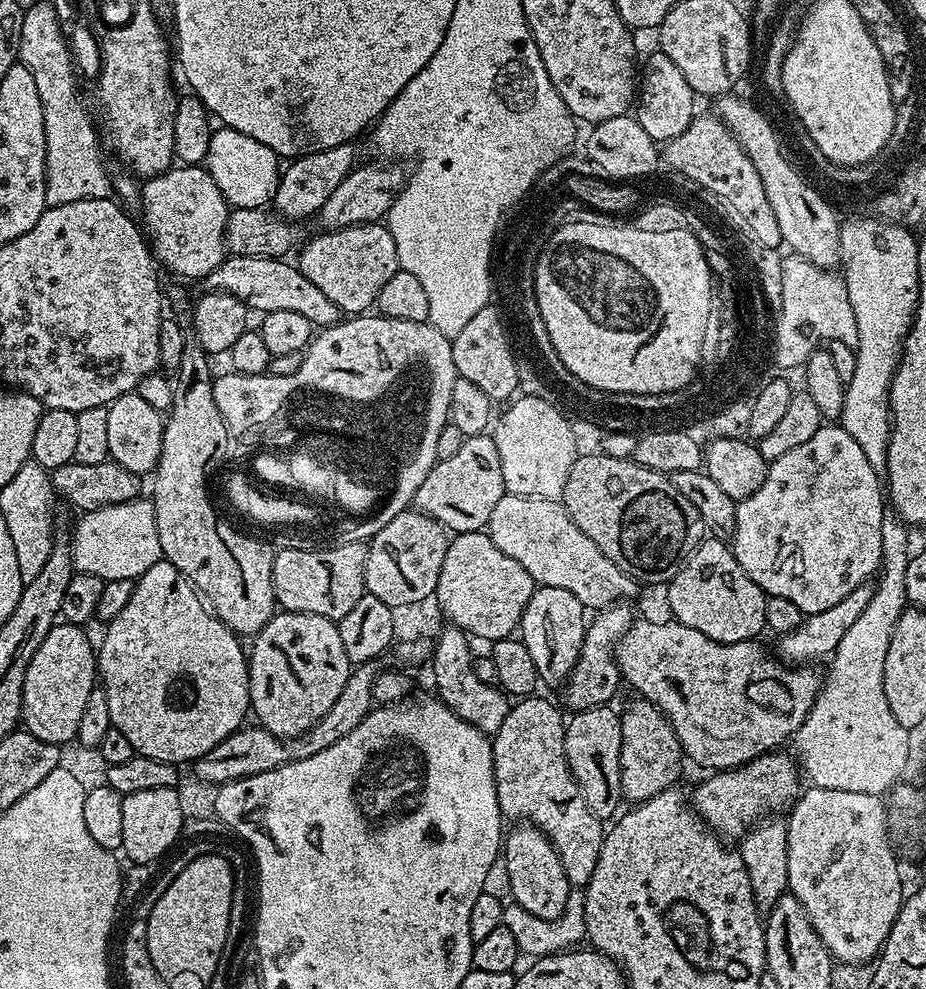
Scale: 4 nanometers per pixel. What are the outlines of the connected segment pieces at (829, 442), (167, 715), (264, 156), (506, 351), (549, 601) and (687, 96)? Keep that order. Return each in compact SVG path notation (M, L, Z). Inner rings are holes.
M821 426L818 434L814 434L814 438L810 438L810 442L802 442L802 446L797 446L795 450L782 454L782 458L771 461L762 486L758 486L758 490L754 490L754 494L750 494L750 498L737 503L736 533L732 535L730 547L736 560L742 566L742 570L746 570L746 574L750 574L750 578L765 594L786 598L786 602L794 602L794 606L798 606L801 614L813 616L822 610L830 610L830 606L842 602L842 598L846 598L854 590L858 590L858 586L869 583L879 573L884 559L882 554L882 522L886 515L884 504L886 508L881 473L876 472L874 466L870 466L866 454L862 454L862 446L858 446L858 442L854 442L854 438L850 438L850 434L846 434L846 430L842 427Z
M162 559L154 562L146 574L139 576L132 585L130 602L118 613L113 620L107 621L104 632L104 641L98 644L98 680L106 694L106 703L110 706L110 722L113 728L122 730L123 736L134 746L136 755L146 758L158 758L167 764L183 766L184 763L201 760L206 753L214 750L228 736L233 736L240 731L245 723L244 715L250 712L250 701L248 699L248 656L246 648L242 645L241 637L231 632L218 617L206 607L205 601L199 592L193 588L187 576L175 568L171 562Z
M223 126L211 133L209 149L202 164L208 169L214 186L222 192L222 198L232 208L265 207L276 195L282 171L281 161L270 146L262 146L262 142L250 138L250 134L242 134L242 130Z
M495 306L478 310L478 314L474 314L474 318L470 318L470 322L466 322L466 326L462 326L462 330L451 337L451 341L457 377L474 383L493 402L508 402L517 395L519 378L512 340Z
M537 586L520 619L519 639L524 641L530 658L534 658L537 677L548 684L563 685L578 662L578 654L584 645L586 609L570 590L558 590L558 586Z
M653 50L648 56L648 61L643 61L642 71L638 76L638 99L634 104L636 121L650 134L650 138L657 142L667 142L682 134L686 126L690 126L693 116L697 115L697 97L692 88L682 78L682 70L666 58L666 54L659 50Z

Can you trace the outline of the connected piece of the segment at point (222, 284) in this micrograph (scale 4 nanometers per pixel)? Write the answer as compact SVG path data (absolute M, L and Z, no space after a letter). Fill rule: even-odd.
M225 255L224 261L209 274L206 284L211 291L225 292L238 298L253 313L263 314L274 310L290 310L293 314L302 314L306 322L317 329L328 328L340 323L342 313L306 274L300 272L295 263L287 264L284 258L258 258L257 256Z

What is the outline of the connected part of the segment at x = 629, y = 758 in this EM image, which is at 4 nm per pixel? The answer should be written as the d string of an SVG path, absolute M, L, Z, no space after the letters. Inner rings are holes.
M632 698L619 713L622 730L620 769L622 770L621 797L628 802L639 802L662 794L662 790L677 783L686 757L664 711L643 698Z

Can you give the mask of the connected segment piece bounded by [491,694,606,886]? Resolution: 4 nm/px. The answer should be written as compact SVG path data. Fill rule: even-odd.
M533 694L517 699L511 705L506 714L506 722L502 722L502 726L491 737L492 741L492 761L494 762L494 782L496 783L496 793L498 794L498 806L500 807L501 817L516 820L521 816L521 821L527 822L531 827L538 829L539 832L544 832L546 838L554 846L554 850L558 854L558 858L562 862L562 870L566 870L566 878L569 885L584 886L587 885L590 874L594 874L594 866L598 862L598 854L600 847L604 841L605 825L596 817L593 812L586 806L586 798L582 798L582 790L578 786L578 782L574 778L574 774L570 770L570 766L566 762L566 750L564 749L564 725L565 717L560 717L560 712L548 700L543 700L540 694Z

